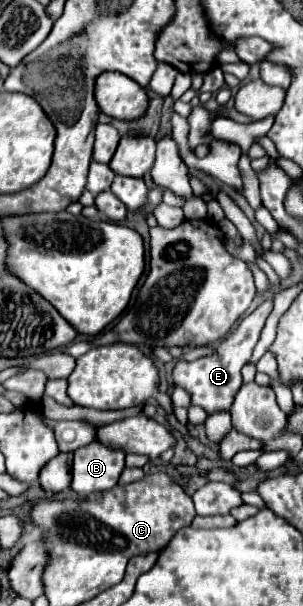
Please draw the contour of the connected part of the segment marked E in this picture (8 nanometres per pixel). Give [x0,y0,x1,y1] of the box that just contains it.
[174,300,273,413]

